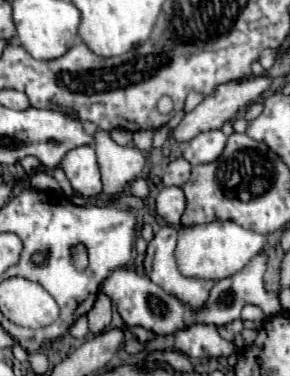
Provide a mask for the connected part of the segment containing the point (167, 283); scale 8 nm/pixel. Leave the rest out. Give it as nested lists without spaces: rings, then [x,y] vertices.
[[[172,225],[160,227],[160,231],[154,235],[154,239],[148,243],[148,247],[154,247],[152,255],[152,271],[148,277],[160,285],[164,291],[170,295],[178,297],[180,301],[200,307],[208,299],[208,291],[212,289],[214,281],[208,279],[196,279],[196,277],[186,277],[178,271],[176,265],[176,243],[178,243],[178,231]]]

